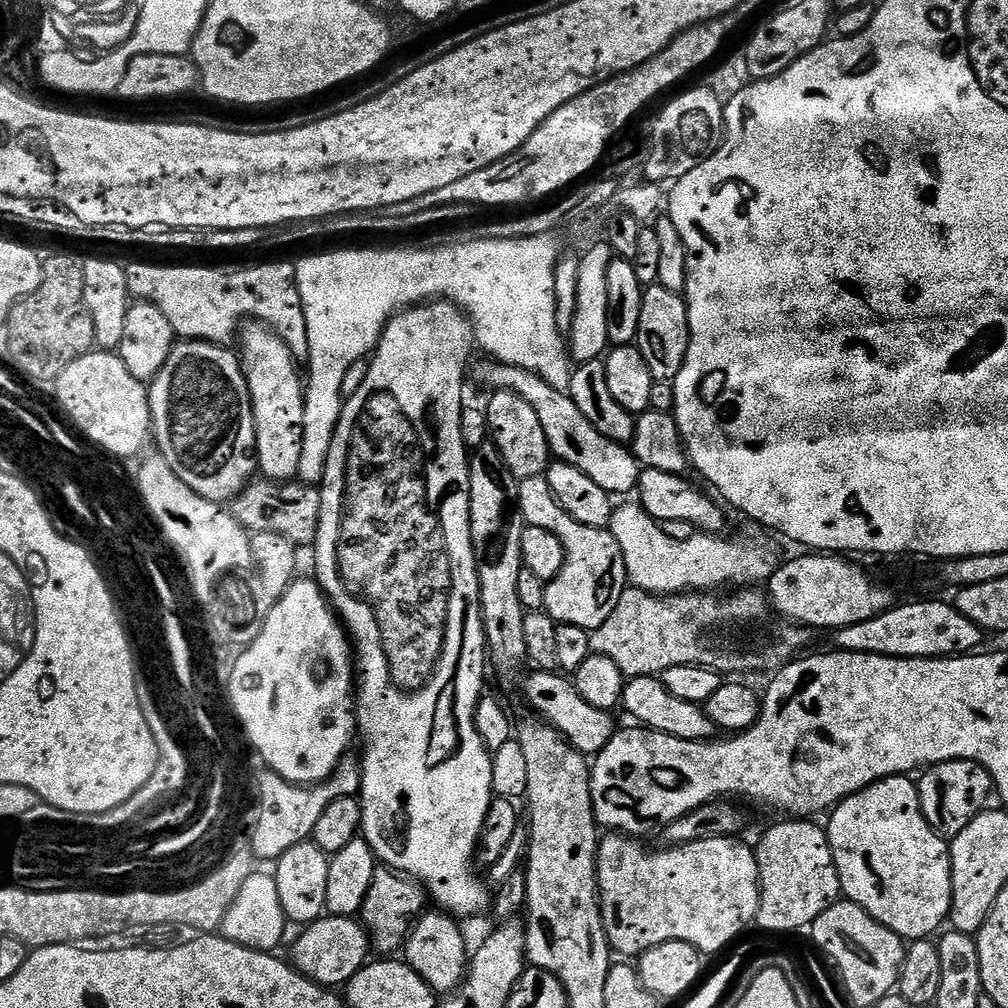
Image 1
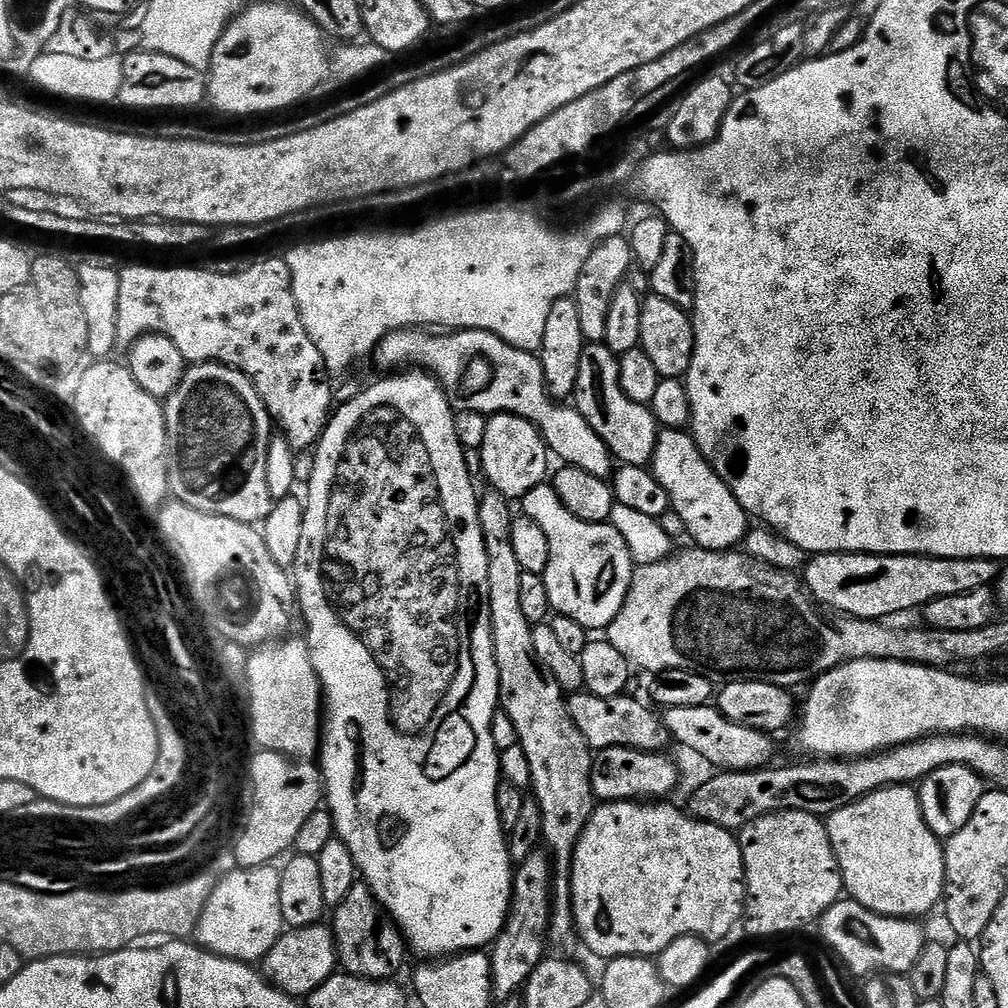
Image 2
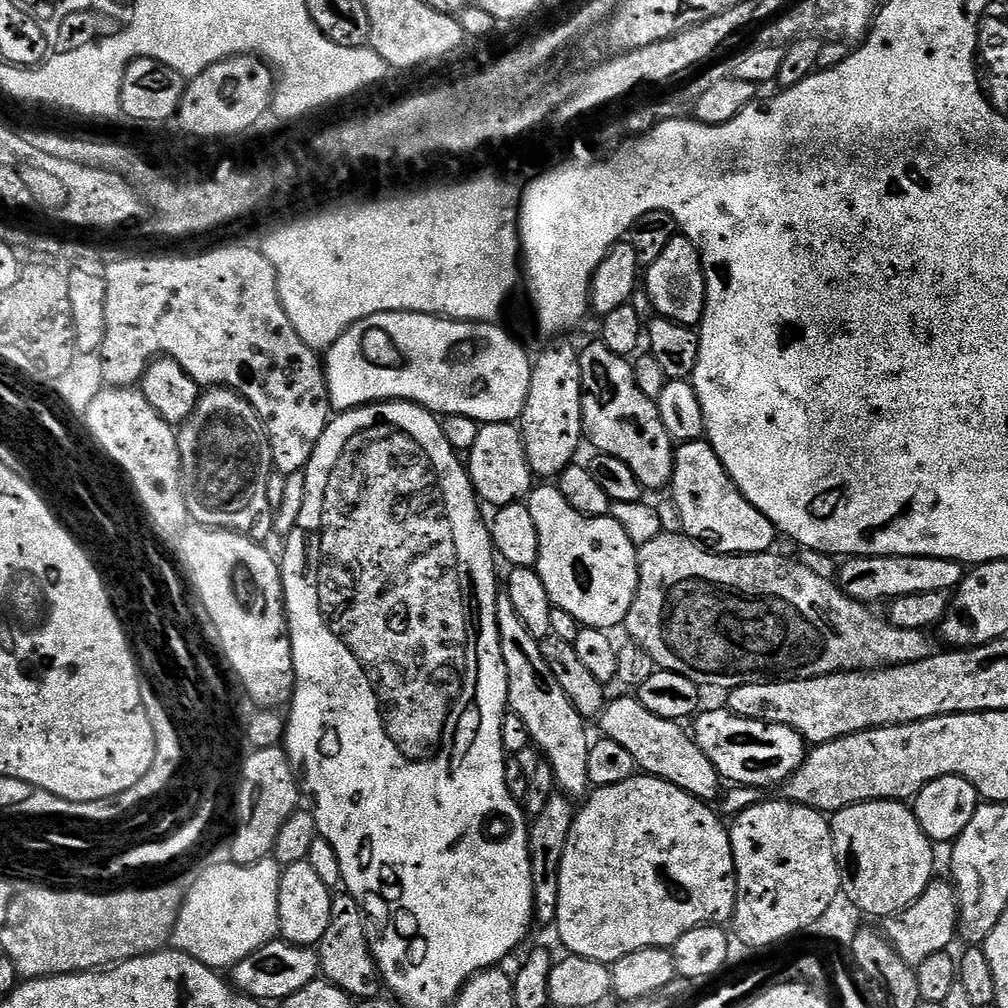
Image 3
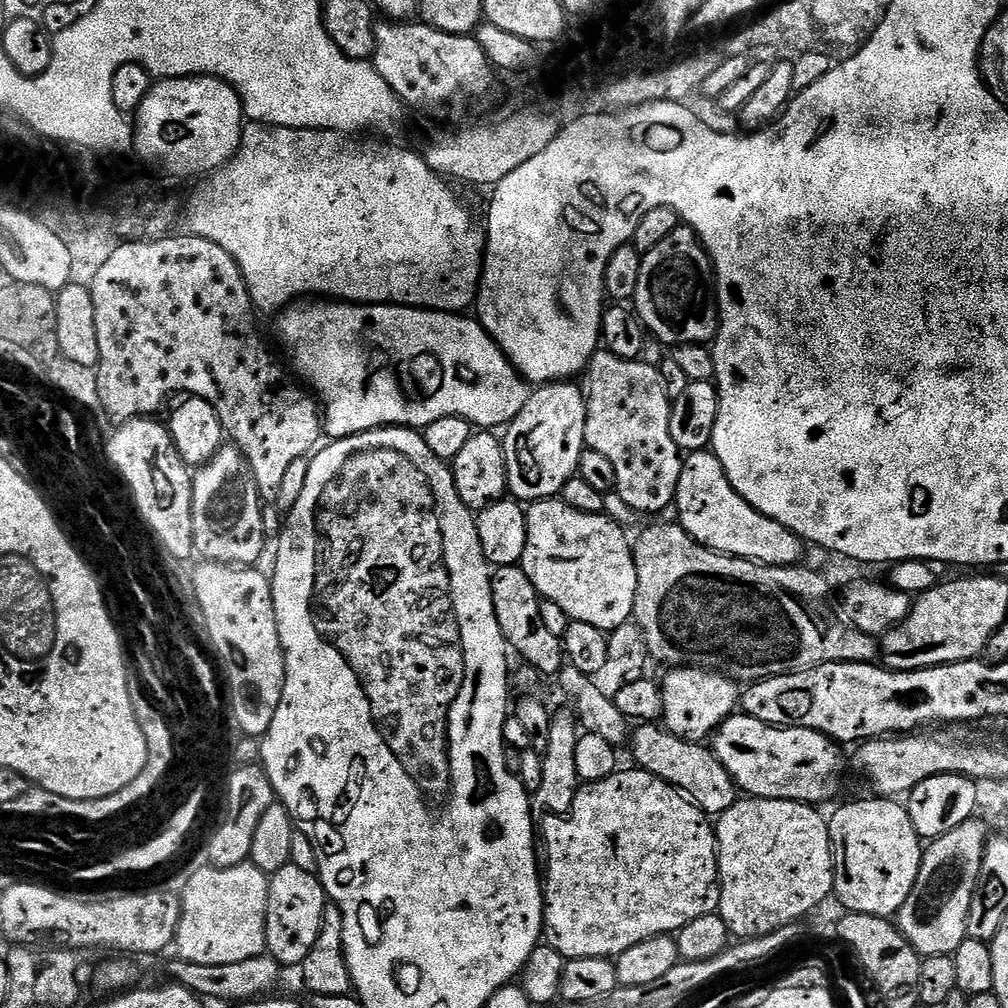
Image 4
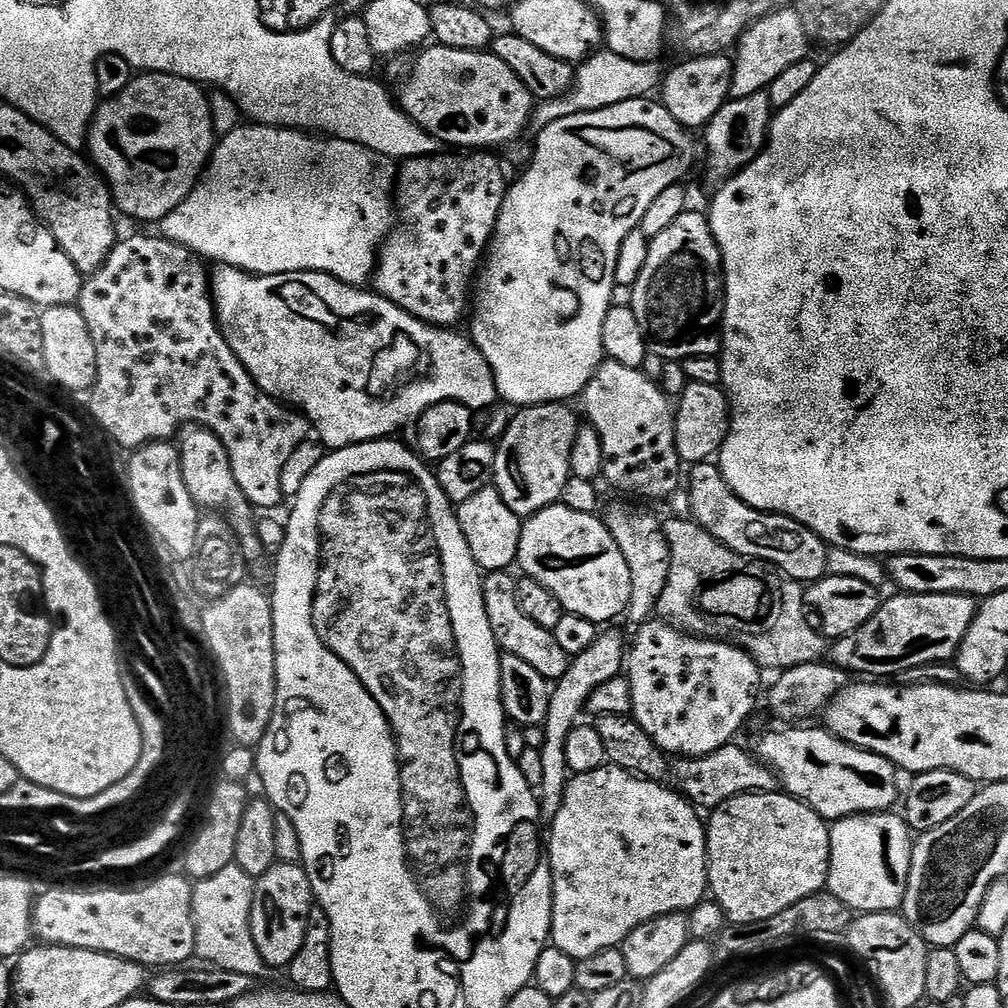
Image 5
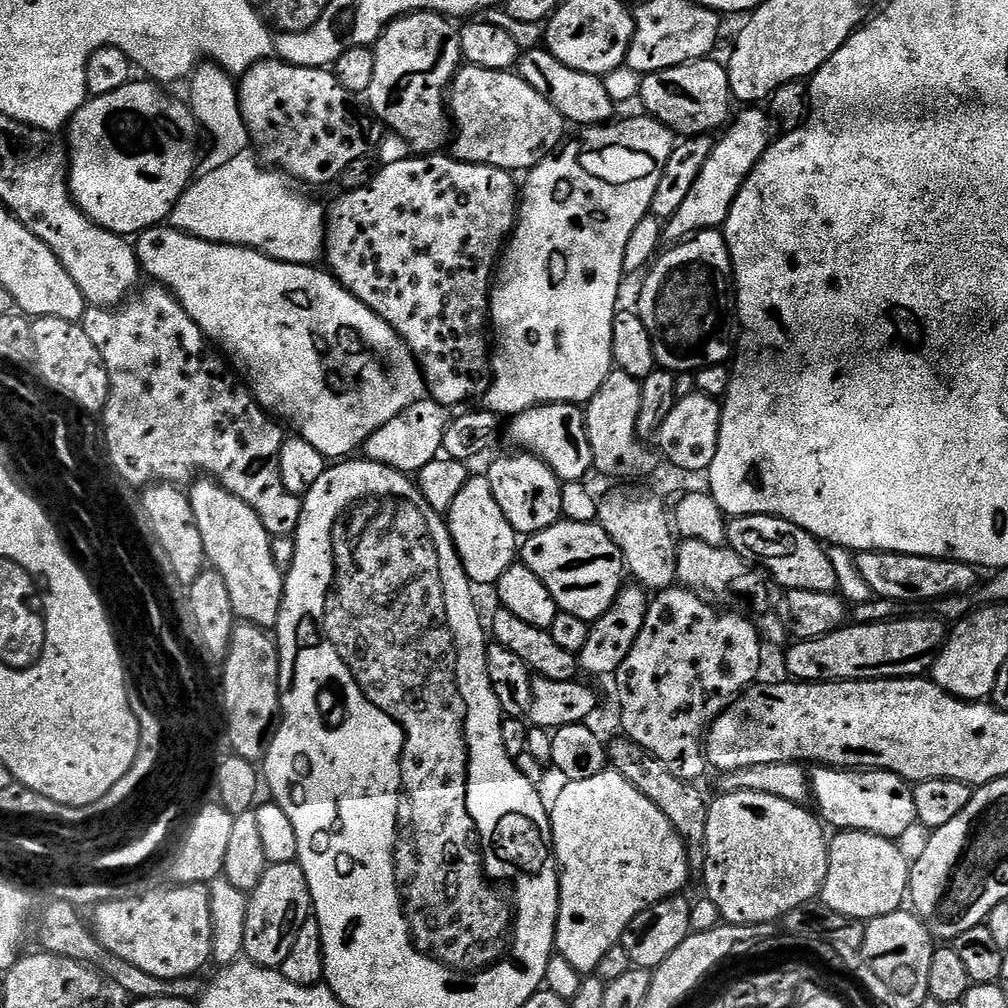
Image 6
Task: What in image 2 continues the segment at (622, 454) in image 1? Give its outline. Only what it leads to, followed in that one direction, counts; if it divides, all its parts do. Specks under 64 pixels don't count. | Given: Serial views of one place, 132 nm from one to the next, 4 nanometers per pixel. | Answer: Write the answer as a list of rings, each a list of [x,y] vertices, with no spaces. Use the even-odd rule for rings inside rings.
[[[402,328],[398,332],[391,332],[380,339],[374,351],[374,359],[380,368],[384,370],[404,370],[409,366],[415,366],[433,376],[439,382],[444,393],[448,395],[448,401],[456,410],[474,410],[485,414],[509,412],[515,416],[526,418],[540,429],[549,453],[556,456],[565,465],[573,468],[581,468],[595,476],[611,477],[614,471],[614,457],[602,438],[588,425],[586,418],[577,412],[575,407],[565,406],[557,402],[548,393],[548,387],[544,381],[544,371],[540,365],[539,355],[531,352],[523,352],[514,346],[510,346],[502,338],[498,338],[489,332],[474,332],[471,330],[452,330],[447,334],[433,334],[428,330],[413,330]]]

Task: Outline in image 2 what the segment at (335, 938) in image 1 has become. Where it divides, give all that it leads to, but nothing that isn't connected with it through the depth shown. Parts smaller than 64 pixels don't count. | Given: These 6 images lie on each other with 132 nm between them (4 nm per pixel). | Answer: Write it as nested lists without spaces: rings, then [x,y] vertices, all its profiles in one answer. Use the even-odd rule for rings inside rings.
[[[323,923],[285,931],[262,961],[262,975],[268,983],[293,998],[307,998],[337,971],[336,940],[331,927]]]

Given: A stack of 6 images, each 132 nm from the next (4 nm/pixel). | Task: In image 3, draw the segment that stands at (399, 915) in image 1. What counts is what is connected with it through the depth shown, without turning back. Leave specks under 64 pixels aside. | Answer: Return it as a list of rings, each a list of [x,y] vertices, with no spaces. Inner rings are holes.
[[[333,895],[330,906],[330,926],[326,926],[326,934],[322,934],[318,945],[318,955],[320,976],[334,986],[338,986],[338,990],[342,990],[357,1001],[374,1000],[381,995],[382,981],[376,971],[372,952],[368,949],[364,914],[352,896]]]

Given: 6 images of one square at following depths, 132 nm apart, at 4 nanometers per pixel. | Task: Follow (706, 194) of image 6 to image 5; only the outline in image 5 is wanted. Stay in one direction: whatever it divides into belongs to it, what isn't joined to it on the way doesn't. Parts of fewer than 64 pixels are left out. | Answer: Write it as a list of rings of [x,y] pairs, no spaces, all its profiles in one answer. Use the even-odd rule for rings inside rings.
[[[767,91],[755,92],[737,100],[729,99],[727,104],[723,104],[702,132],[708,143],[709,178],[715,182],[731,180],[747,164],[757,160],[768,142],[773,119],[774,109]]]

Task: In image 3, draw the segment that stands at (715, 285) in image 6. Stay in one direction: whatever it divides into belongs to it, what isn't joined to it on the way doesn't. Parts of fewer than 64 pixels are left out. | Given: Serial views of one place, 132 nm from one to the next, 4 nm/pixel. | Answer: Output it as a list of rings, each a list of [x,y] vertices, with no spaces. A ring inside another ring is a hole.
[[[683,234],[672,237],[671,242],[658,254],[653,264],[647,265],[648,300],[652,303],[653,313],[664,316],[675,324],[684,324],[687,328],[695,329],[704,317],[704,263],[700,261],[700,251]]]

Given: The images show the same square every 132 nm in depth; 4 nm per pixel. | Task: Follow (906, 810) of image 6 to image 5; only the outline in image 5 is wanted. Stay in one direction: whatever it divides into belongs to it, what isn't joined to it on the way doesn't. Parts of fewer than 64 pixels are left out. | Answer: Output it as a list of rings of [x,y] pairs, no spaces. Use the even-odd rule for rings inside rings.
[[[788,726],[785,727],[788,728],[785,732],[768,732],[761,738],[760,745],[758,745],[757,748],[754,748],[755,755],[765,764],[765,766],[771,768],[772,773],[774,773],[777,778],[779,787],[783,789],[787,795],[794,797],[795,800],[801,800],[803,804],[807,804],[808,807],[816,811],[822,819],[829,822],[845,820],[848,816],[865,816],[867,812],[886,812],[893,807],[891,804],[894,803],[895,800],[897,803],[898,792],[896,796],[896,775],[898,775],[898,769],[896,765],[890,763],[886,758],[882,758],[878,754],[870,754],[866,750],[855,748],[846,742],[842,742],[823,726],[817,726],[817,728],[808,727],[812,726]]]

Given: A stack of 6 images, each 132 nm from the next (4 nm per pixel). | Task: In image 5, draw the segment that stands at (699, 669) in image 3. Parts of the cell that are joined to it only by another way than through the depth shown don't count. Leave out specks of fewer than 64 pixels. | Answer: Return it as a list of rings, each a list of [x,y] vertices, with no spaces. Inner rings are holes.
[[[668,518],[663,521],[663,526],[664,537],[668,539],[670,546],[670,576],[666,578],[666,590],[662,590],[662,598],[656,603],[655,615],[665,624],[679,632],[687,632],[689,636],[733,644],[750,654],[750,658],[764,670],[787,670],[803,664],[814,664],[823,657],[820,656],[823,652],[825,655],[826,640],[814,627],[806,611],[803,583],[784,578],[781,579],[780,588],[776,588],[774,577],[760,577],[748,572],[750,564],[745,557],[731,552],[725,544],[719,544],[706,529],[691,518]]]

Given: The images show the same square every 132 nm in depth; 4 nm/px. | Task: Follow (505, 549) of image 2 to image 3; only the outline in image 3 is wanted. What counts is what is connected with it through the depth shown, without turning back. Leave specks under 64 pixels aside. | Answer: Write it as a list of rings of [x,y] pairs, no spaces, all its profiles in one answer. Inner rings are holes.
[[[507,594],[497,595],[496,621],[502,646],[502,658],[508,675],[508,708],[522,722],[526,722],[529,741],[538,749],[539,755],[548,760],[553,768],[555,787],[569,798],[583,797],[589,791],[588,749],[590,739],[584,729],[585,717],[574,710],[570,698],[562,694],[558,678],[550,674],[546,658],[542,658],[540,641],[522,626],[522,618],[514,614],[514,604]],[[585,791],[585,792],[584,792]],[[584,792],[584,793],[583,793]]]

